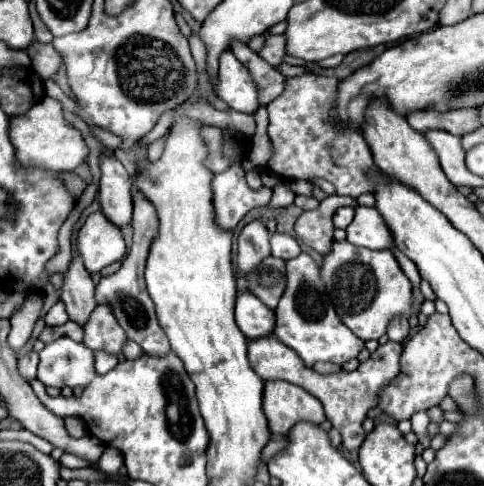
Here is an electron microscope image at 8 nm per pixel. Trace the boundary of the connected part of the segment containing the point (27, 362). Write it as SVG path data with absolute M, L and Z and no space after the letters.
M30 350L28 354L20 356L20 360L18 360L18 370L26 380L36 378L36 366L38 366L38 352L36 350Z

